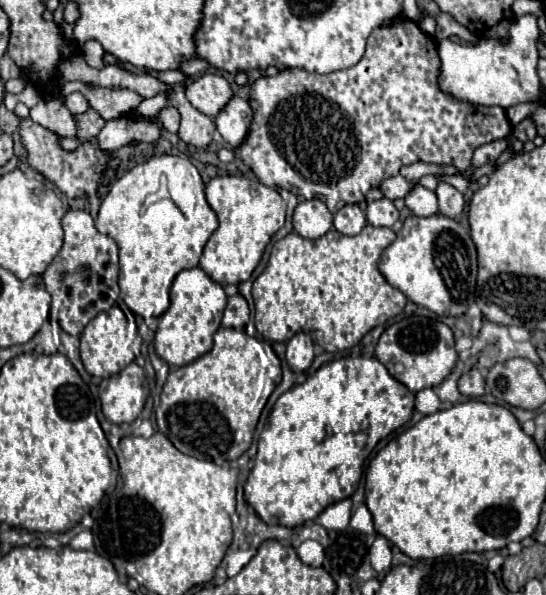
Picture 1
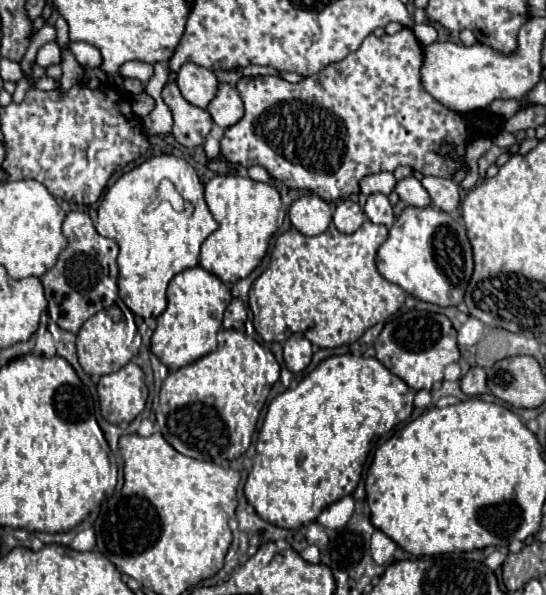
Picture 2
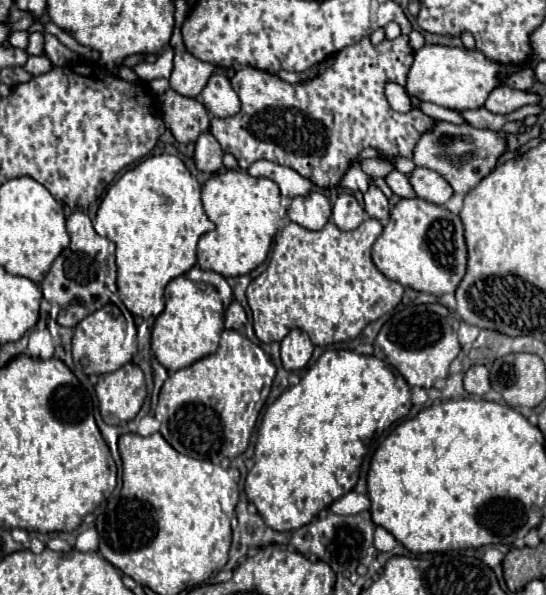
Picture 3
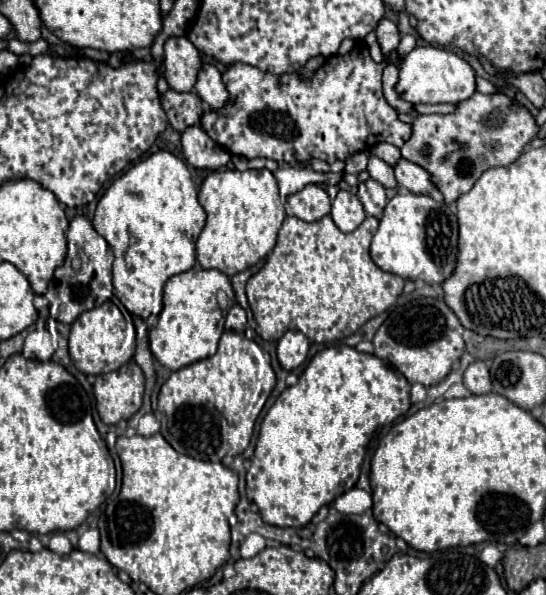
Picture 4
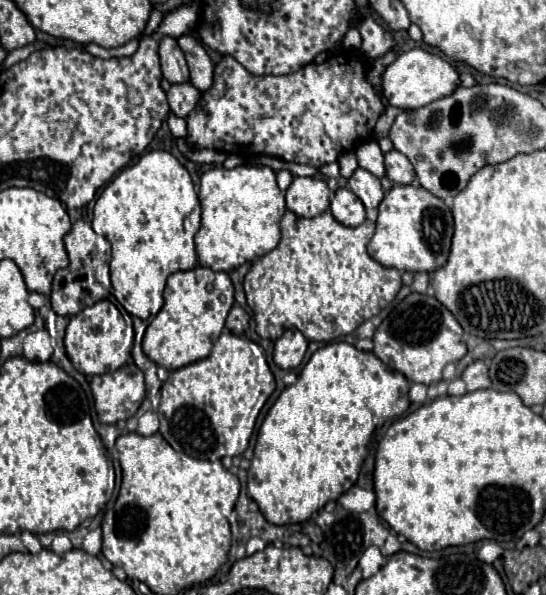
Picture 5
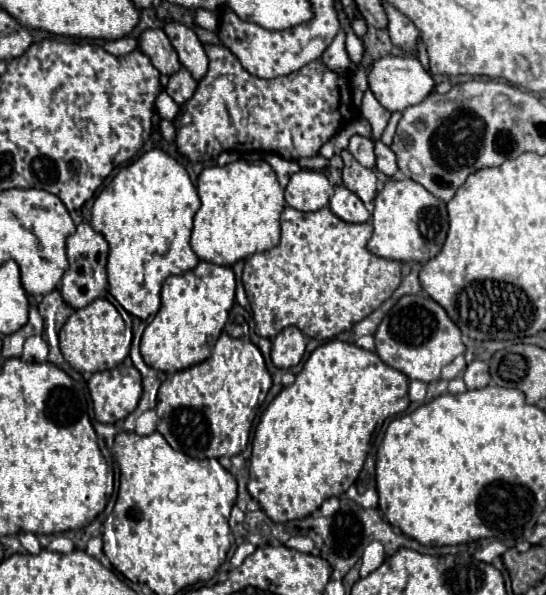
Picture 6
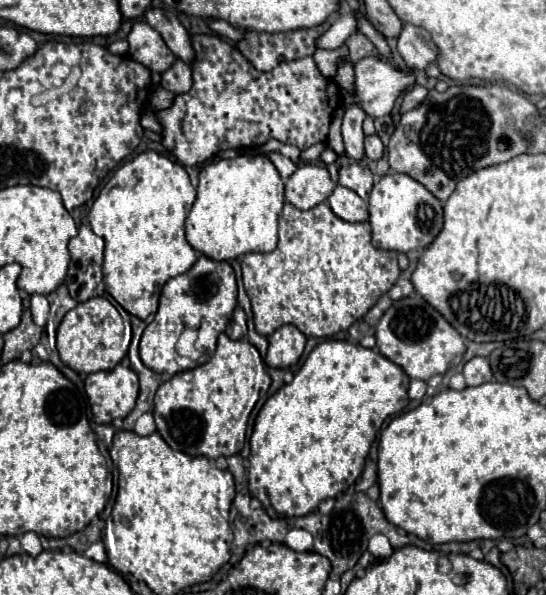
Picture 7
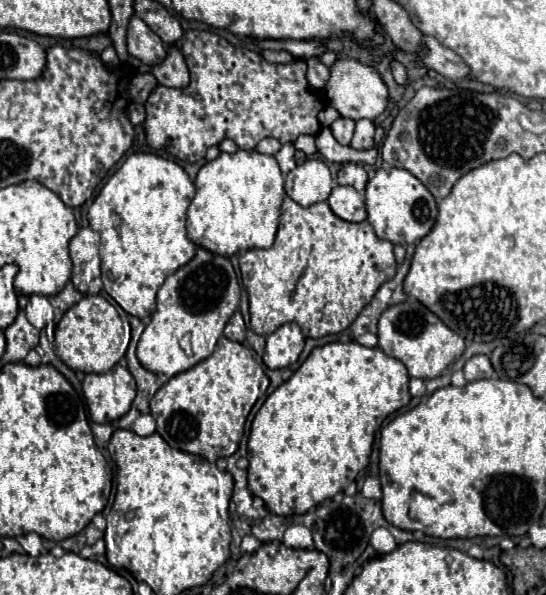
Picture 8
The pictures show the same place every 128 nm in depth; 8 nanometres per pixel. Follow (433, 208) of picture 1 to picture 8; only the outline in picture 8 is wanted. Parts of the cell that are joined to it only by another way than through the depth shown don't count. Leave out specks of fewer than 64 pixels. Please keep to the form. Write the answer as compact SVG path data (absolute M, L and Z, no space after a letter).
M338 118L336 122L332 122L330 128L332 128L334 138L336 138L340 144L348 146L350 140L352 140L352 136L354 136L354 126L356 126L354 120L350 120L350 118Z

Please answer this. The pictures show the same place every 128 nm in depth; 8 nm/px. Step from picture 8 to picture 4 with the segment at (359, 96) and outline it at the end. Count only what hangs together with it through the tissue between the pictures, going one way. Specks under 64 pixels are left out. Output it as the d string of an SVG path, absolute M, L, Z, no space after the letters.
M418 46L410 54L404 56L400 68L400 82L396 90L402 94L404 100L412 104L438 104L438 102L452 102L460 104L468 100L476 92L476 72L474 68L454 52L440 48L440 46Z

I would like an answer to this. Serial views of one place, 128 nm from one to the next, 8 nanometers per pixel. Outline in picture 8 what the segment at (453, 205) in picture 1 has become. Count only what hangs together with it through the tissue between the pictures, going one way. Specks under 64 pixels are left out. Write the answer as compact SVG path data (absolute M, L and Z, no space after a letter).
M358 120L356 132L350 144L354 150L370 150L374 148L374 122L370 120Z

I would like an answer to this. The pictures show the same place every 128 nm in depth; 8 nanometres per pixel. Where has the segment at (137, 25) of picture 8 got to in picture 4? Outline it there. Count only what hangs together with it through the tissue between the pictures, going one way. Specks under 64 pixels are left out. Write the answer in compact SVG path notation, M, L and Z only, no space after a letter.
M170 36L164 44L164 78L176 92L192 92L202 70L200 52L186 36Z

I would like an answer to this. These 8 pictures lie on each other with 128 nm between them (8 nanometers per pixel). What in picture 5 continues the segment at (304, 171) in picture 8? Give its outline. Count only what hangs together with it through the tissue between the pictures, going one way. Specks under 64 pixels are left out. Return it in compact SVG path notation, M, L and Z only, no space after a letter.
M294 178L286 190L286 208L302 218L314 218L328 210L330 190L320 178Z

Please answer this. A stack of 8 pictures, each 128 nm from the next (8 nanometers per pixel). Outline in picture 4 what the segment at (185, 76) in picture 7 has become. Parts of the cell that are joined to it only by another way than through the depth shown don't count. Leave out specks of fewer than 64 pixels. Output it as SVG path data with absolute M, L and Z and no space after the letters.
M168 90L162 94L162 108L176 132L184 132L190 126L200 124L200 118L204 114L202 100L194 92Z

